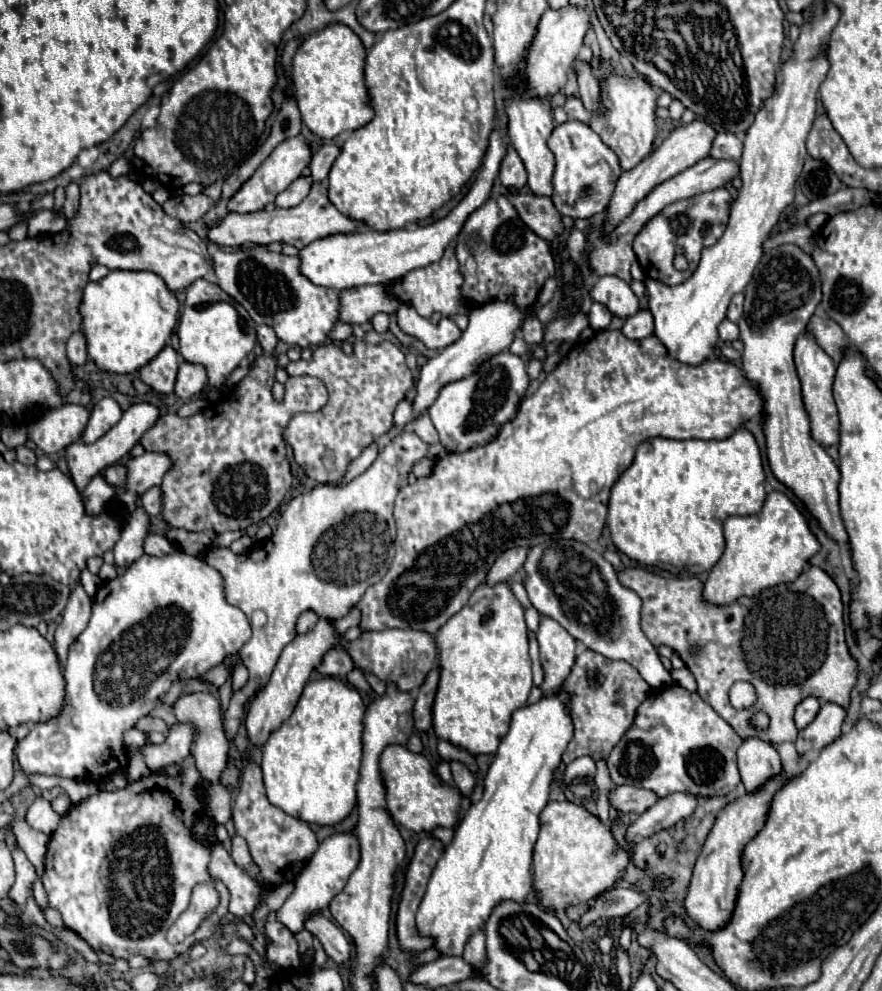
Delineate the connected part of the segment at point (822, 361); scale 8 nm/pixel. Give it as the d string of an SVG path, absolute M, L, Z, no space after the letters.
M805 331L803 335L799 335L799 339L795 343L795 365L797 365L799 379L801 379L803 403L805 403L807 415L811 419L813 439L817 443L821 443L823 447L837 445L839 443L839 415L837 415L837 405L833 399L833 379L835 379L835 371L837 371L835 361L825 351L821 351L821 347L813 339L813 335L809 335Z

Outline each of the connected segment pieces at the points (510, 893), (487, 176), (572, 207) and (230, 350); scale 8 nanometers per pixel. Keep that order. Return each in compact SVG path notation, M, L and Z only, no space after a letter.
M561 687L513 713L511 729L501 739L497 755L483 779L483 797L455 829L451 845L431 873L417 911L417 929L435 939L441 955L463 955L473 931L481 929L493 907L505 899L523 903L529 895L531 857L539 833L539 813L549 801L553 773L573 737L569 715L571 693Z
M493 131L489 139L489 149L483 157L483 165L477 173L477 181L473 183L471 191L463 197L463 201L443 219L417 227L417 229L397 229L397 231L357 231L349 235L331 235L325 239L317 239L311 245L303 247L297 257L299 257L299 271L305 275L311 283L321 285L321 287L331 287L331 289L349 289L349 287L359 287L359 285L377 285L377 283L391 283L395 279L401 279L413 269L425 267L429 263L435 263L443 257L445 247L455 239L455 235L461 231L465 219L479 209L489 193L493 179L499 173L501 159L505 155L507 145L501 141L501 133Z
M569 119L567 123L557 125L547 145L557 161L551 195L557 211L571 219L591 219L593 215L603 213L609 205L609 199L613 197L615 183L623 171L617 155L601 141L601 137L589 125L577 119Z
M197 279L187 287L187 301L181 311L179 321L179 353L187 363L203 365L213 387L213 397L217 397L219 387L227 381L233 369L253 351L257 343L257 323L243 313L243 307L237 305L219 285L205 279Z

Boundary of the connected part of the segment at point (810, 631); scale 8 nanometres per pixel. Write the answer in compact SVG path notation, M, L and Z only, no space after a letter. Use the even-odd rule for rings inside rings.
M629 567L619 573L619 583L635 591L643 601L641 629L655 645L671 647L697 679L697 693L705 699L743 739L757 737L771 745L795 741L797 729L793 723L795 707L807 699L817 697L821 703L849 705L849 693L857 681L857 663L849 655L845 643L843 603L835 581L819 567L803 571L795 581L781 583L761 591L761 597L741 597L729 605L711 605L703 599L703 581L699 577L663 577L641 567ZM735 681L749 681L755 687L757 701L749 709L733 709L729 703L729 689ZM765 711L771 717L769 729L759 731L749 725L753 713Z

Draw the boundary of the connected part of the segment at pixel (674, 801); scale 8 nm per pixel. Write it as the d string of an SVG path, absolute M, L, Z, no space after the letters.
M673 793L663 797L657 805L653 805L649 811L645 811L635 823L627 827L627 839L633 841L635 835L649 837L655 831L667 829L675 825L677 821L689 817L697 807L697 797L689 793Z

